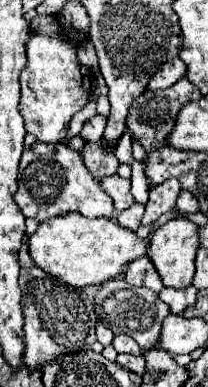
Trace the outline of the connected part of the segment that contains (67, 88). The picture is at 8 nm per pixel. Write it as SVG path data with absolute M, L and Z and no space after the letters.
M32 35L26 43L28 65L20 75L22 99L20 113L24 115L26 131L36 135L38 141L58 143L68 133L68 123L78 113L90 95L90 71L78 61L76 47L60 35Z

